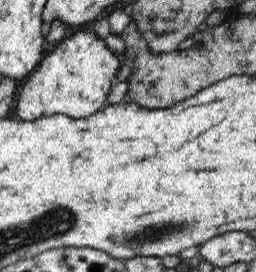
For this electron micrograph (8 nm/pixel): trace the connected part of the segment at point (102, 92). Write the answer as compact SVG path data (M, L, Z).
M88 27L77 29L63 41L56 44L55 50L45 56L38 67L23 82L23 88L17 98L17 119L33 121L52 115L64 115L73 119L88 118L100 112L107 105L107 96L113 88L113 80L116 78L123 62L113 53L104 40L101 40Z

